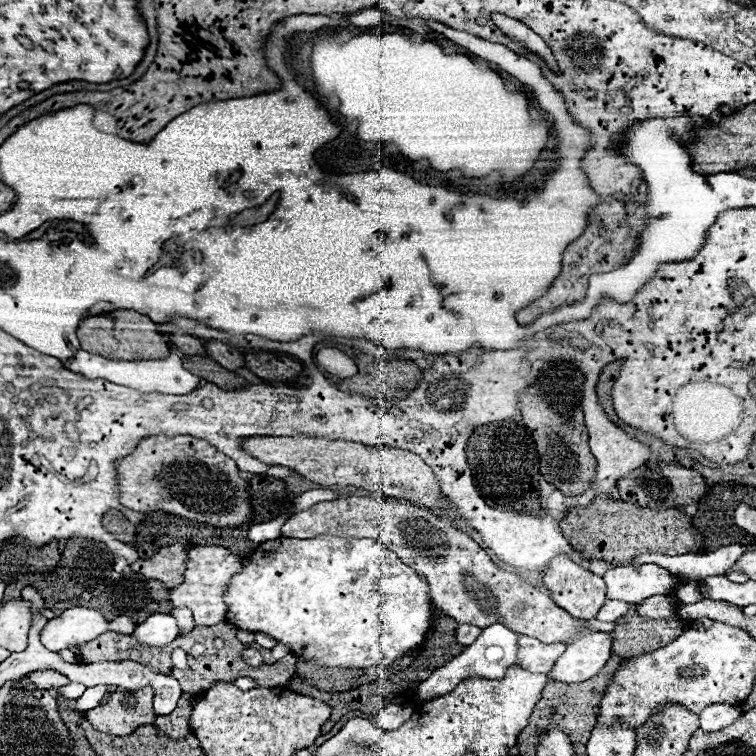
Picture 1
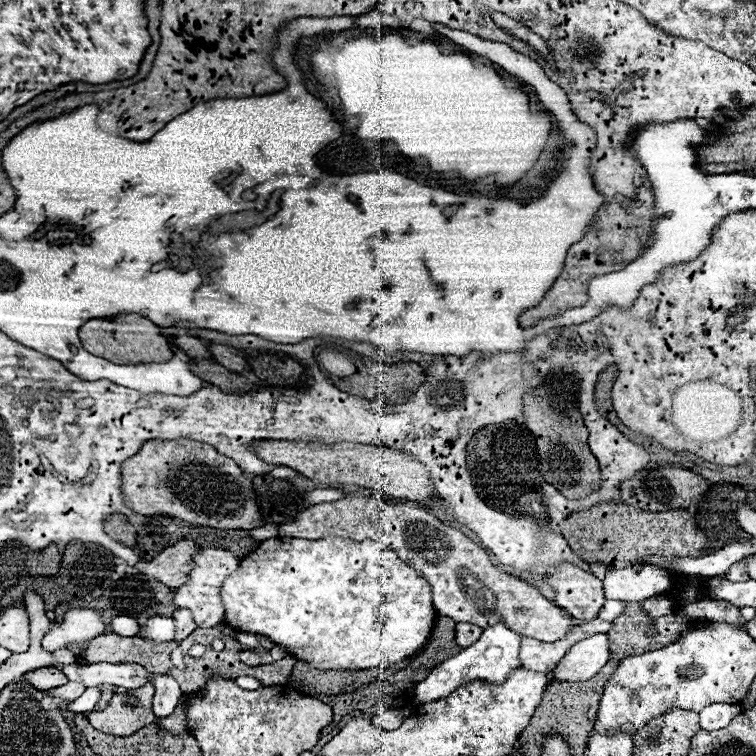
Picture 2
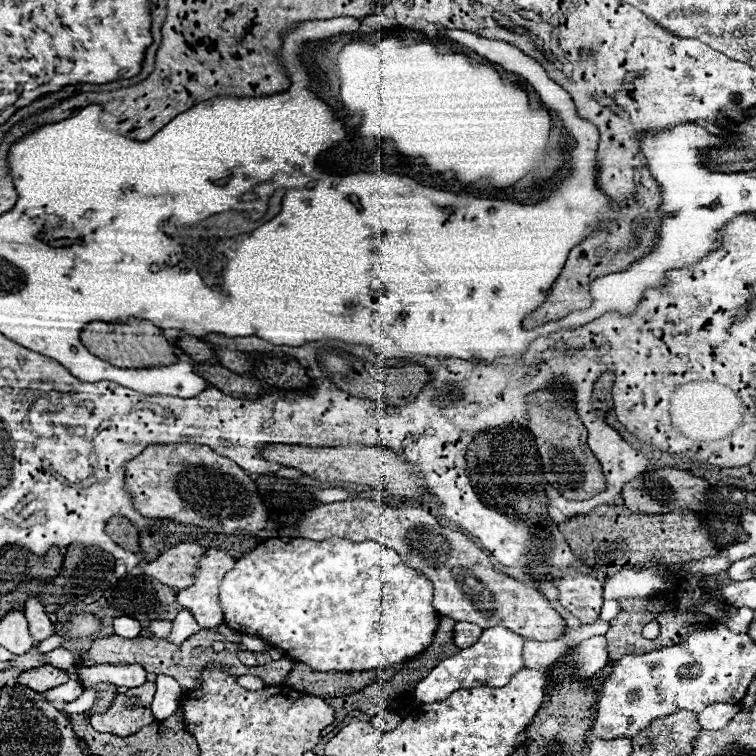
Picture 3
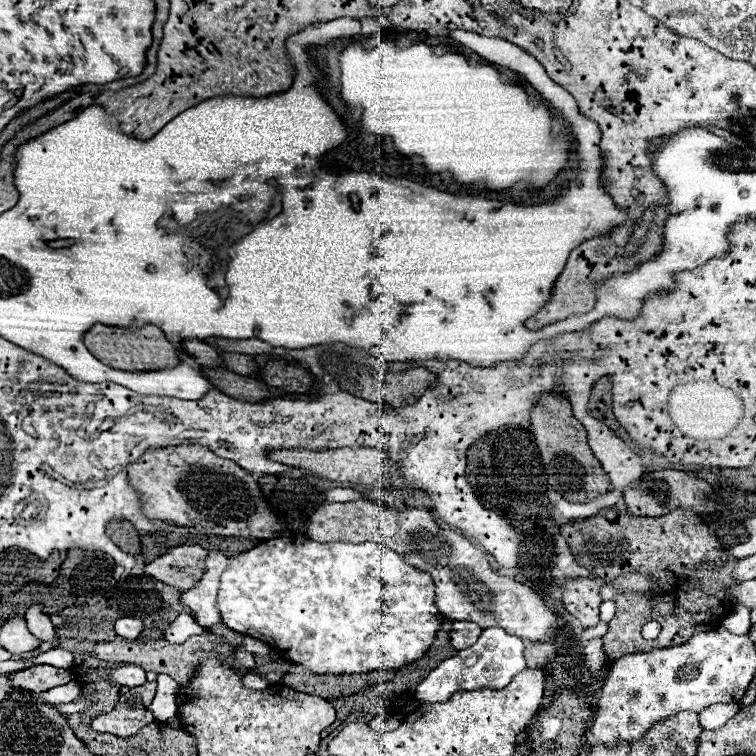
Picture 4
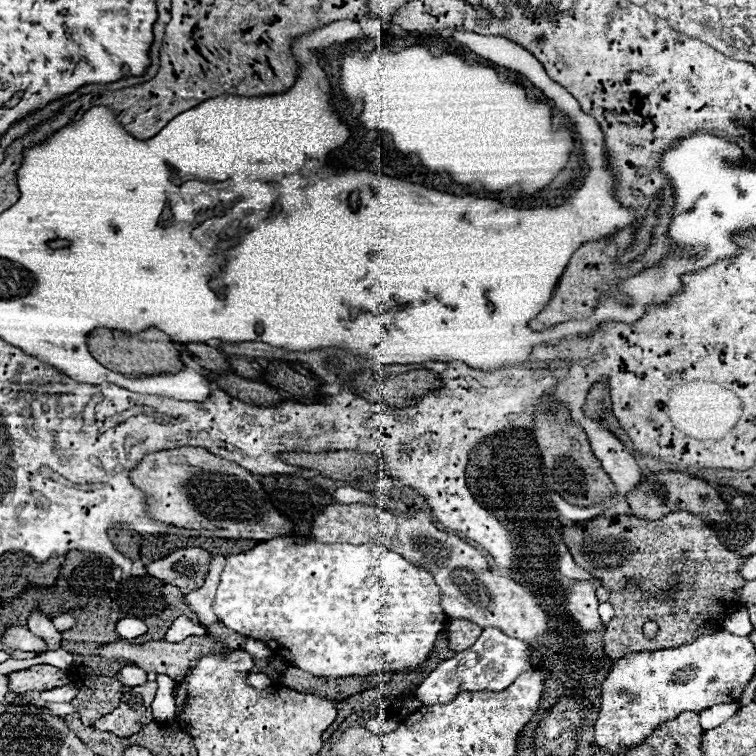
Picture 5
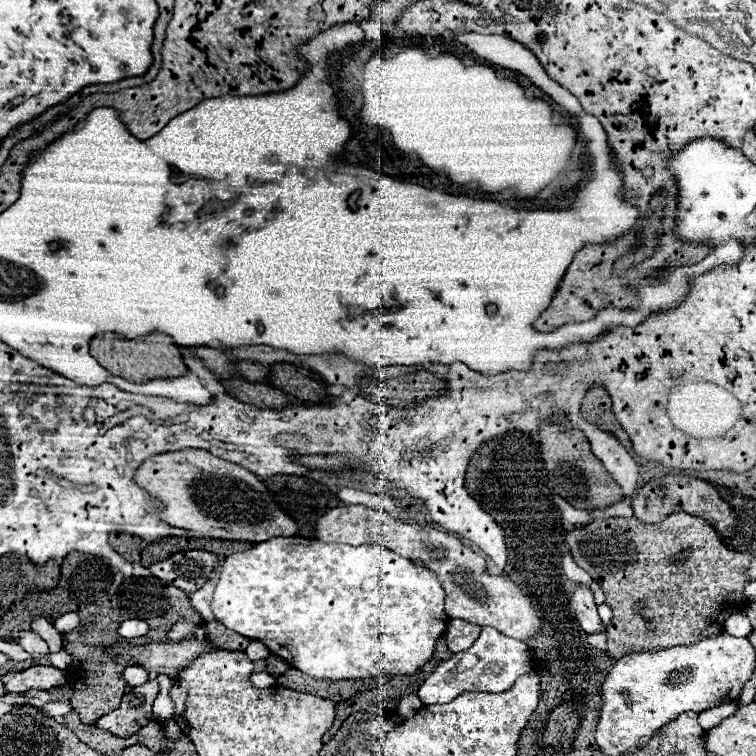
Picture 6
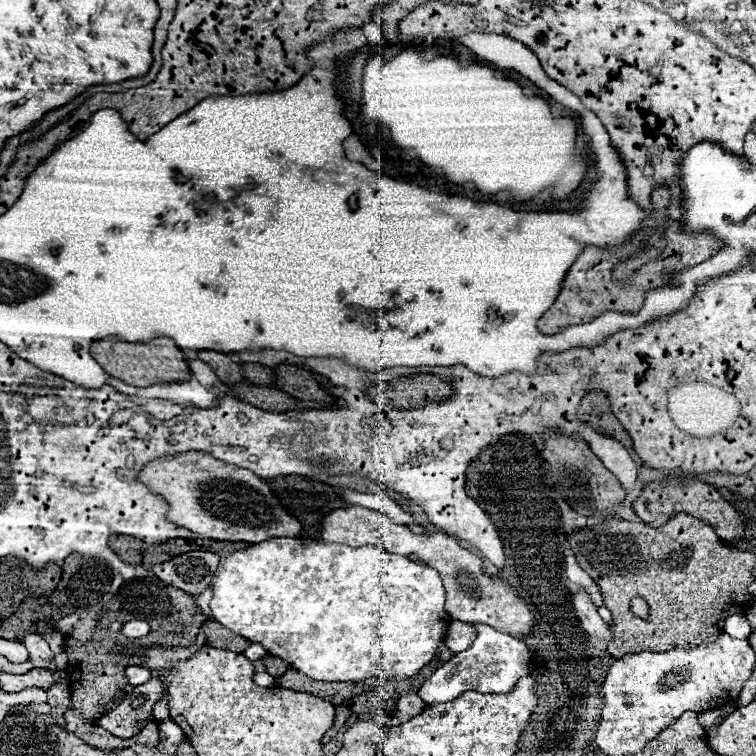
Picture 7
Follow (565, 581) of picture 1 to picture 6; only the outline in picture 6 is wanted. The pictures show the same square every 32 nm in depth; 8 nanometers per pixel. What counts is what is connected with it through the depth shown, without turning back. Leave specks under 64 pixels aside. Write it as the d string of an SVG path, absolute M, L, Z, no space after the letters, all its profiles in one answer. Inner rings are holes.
M586 586L576 588L576 592L572 594L572 600L570 600L570 610L578 618L584 632L588 632L588 634L606 632L606 626L602 624L598 612L596 612L596 604L594 604L590 588L586 588Z

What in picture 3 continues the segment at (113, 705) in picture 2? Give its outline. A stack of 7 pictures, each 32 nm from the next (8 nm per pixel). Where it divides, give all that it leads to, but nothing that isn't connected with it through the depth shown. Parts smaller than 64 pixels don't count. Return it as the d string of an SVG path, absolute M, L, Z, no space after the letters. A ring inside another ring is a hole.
M146 682L138 688L130 688L124 694L118 694L108 712L94 714L90 718L92 728L98 732L114 734L114 736L136 734L140 728L156 720L150 710L154 692L156 692L156 684Z

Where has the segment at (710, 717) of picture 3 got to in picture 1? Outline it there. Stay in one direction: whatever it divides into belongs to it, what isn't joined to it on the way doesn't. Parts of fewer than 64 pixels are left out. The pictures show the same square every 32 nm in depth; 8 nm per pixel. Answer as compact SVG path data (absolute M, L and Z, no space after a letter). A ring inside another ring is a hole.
M710 704L700 712L700 728L706 732L722 730L730 726L738 716L742 714L740 706L730 706L730 704Z

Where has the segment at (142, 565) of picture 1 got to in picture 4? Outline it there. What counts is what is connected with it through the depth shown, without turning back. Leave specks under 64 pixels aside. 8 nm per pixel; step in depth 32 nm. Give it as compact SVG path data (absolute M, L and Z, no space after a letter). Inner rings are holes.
M176 546L168 554L146 564L146 574L158 578L160 582L170 582L180 590L194 588L206 570L208 550L202 546Z

